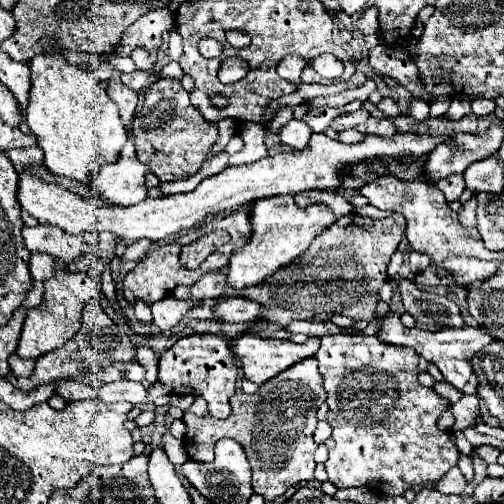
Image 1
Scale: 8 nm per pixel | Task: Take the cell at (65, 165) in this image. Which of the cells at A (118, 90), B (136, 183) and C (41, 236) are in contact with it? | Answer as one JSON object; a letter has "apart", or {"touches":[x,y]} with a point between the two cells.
{"A":{"touches":[117,107]},"B":{"touches":[110,162]},"C":"apart"}

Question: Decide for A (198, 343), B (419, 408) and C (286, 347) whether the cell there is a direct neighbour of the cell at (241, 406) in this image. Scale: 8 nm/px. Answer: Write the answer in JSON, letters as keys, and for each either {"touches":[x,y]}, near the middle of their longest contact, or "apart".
{"A":{"touches":[209,411]},"B":{"touches":[322,378]},"C":{"touches":[286,368]}}

